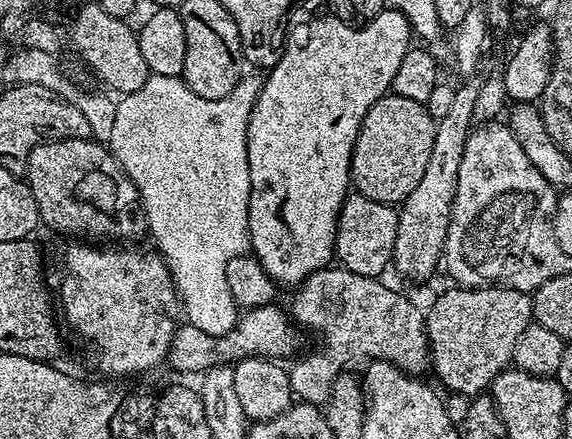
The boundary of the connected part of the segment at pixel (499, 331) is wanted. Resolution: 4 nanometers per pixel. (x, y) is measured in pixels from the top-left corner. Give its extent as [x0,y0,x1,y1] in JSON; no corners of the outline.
[425,286,534,398]

